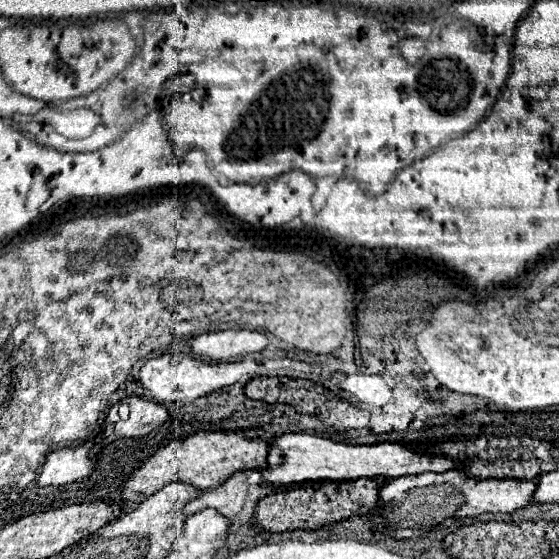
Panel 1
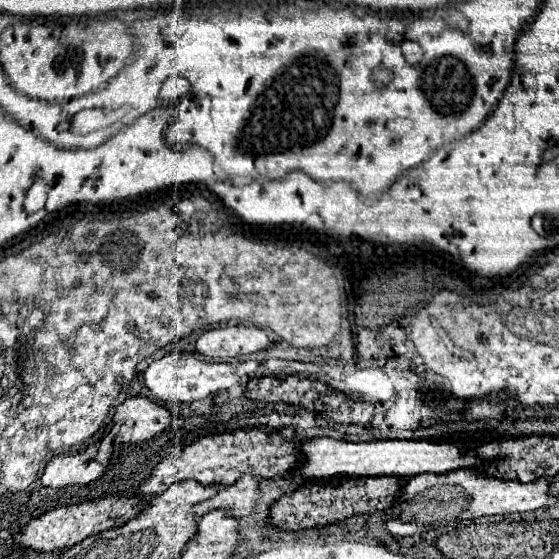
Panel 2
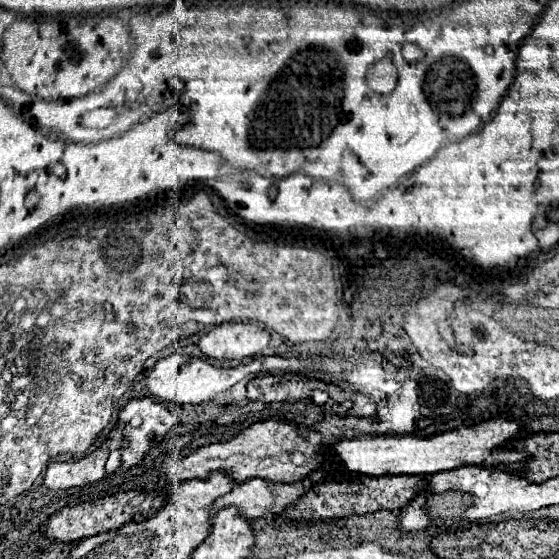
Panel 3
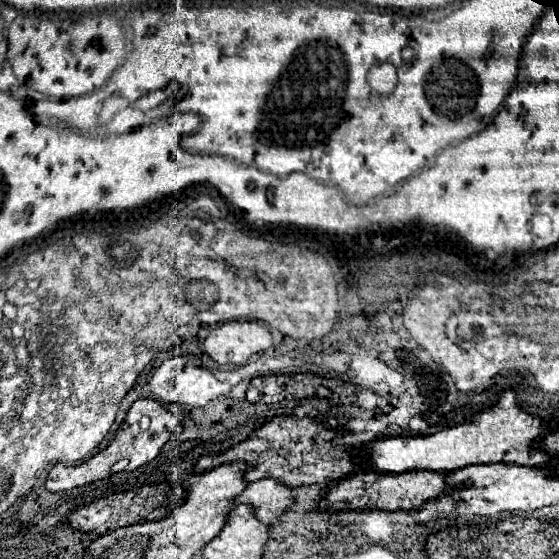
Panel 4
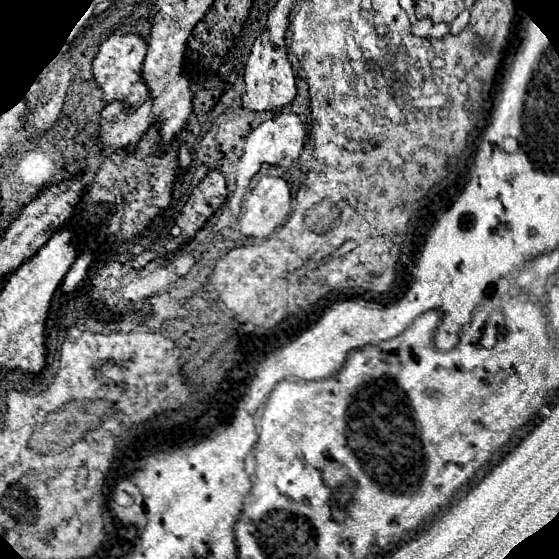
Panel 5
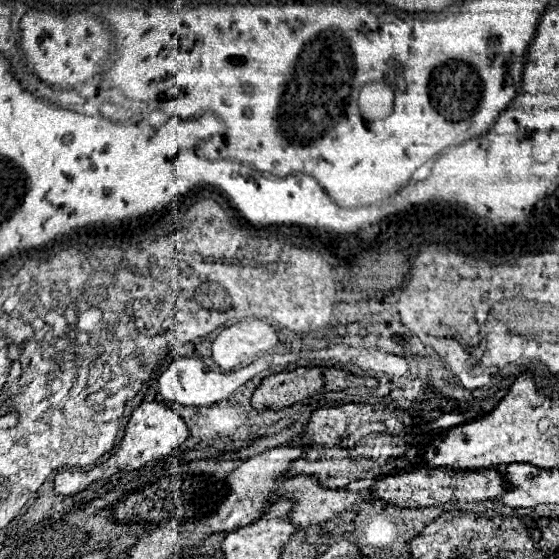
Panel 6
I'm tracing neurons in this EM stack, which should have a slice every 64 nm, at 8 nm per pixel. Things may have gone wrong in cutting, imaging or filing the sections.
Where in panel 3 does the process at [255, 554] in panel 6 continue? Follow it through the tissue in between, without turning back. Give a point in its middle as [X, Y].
[225, 551]

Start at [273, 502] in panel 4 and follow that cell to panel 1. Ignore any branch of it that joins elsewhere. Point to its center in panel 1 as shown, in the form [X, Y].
[228, 499]

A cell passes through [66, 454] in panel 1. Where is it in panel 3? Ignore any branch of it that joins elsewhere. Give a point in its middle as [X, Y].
[60, 476]

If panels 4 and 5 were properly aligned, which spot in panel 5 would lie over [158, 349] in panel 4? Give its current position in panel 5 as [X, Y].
[319, 145]

